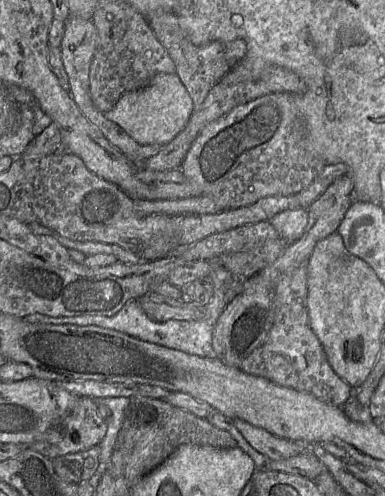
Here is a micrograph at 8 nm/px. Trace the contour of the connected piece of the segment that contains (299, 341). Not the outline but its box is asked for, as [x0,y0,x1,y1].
[266,263,353,408]

